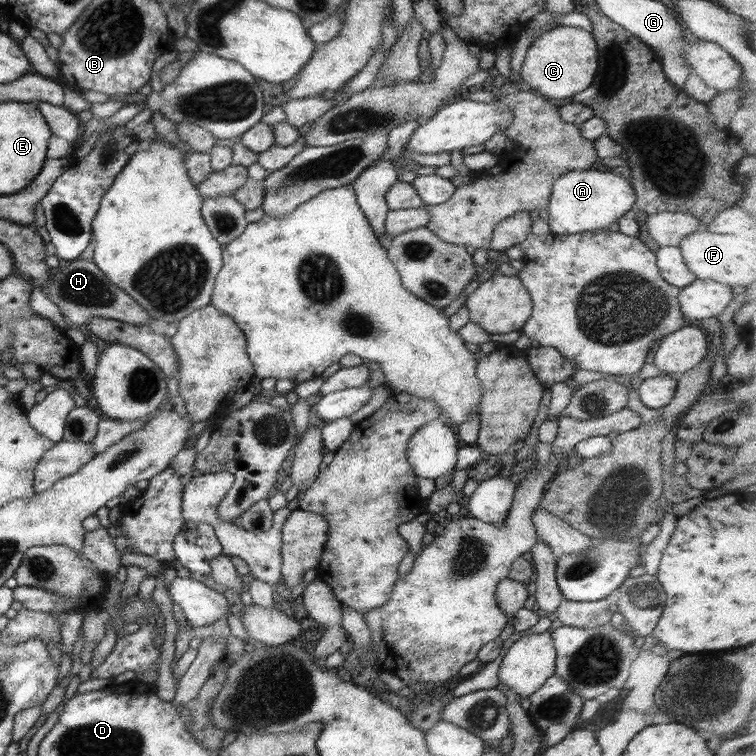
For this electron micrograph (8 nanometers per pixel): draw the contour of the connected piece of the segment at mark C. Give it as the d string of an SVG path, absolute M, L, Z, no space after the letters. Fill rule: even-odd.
M558 26L541 33L523 59L519 79L524 87L544 98L569 98L594 81L598 51L592 34L581 28Z

